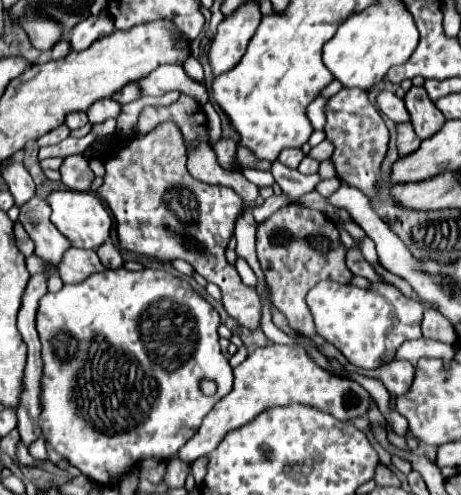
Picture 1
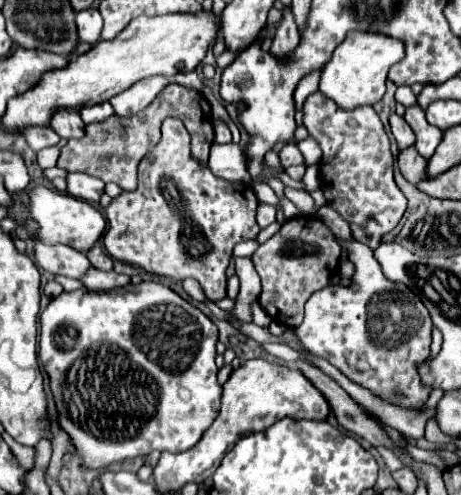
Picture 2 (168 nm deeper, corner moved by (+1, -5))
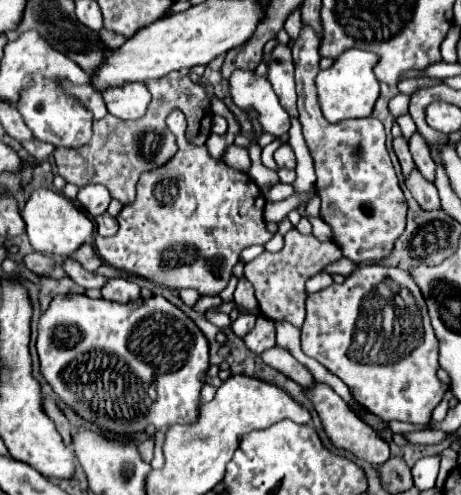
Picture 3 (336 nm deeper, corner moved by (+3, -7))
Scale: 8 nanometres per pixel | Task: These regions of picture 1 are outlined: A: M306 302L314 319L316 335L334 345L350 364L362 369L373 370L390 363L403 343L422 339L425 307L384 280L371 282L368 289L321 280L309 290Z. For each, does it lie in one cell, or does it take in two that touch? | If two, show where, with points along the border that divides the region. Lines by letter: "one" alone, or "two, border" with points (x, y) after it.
A: one

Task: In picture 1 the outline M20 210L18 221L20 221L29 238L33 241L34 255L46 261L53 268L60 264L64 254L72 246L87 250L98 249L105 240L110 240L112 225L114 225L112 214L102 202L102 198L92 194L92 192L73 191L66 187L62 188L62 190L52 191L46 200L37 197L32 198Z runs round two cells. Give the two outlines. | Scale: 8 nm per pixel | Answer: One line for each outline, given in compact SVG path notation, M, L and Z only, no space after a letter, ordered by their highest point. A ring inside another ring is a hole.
M64 187L62 190L52 191L46 201L51 209L50 220L59 233L62 233L71 242L71 246L96 250L105 240L110 240L114 220L110 210L102 202L102 198L96 194L73 191Z
M34 197L27 201L21 208L19 220L21 225L27 231L29 238L32 239L34 244L34 255L46 261L49 266L55 268L63 260L64 254L68 249L71 249L71 242L59 233L57 227L53 225L50 220L51 209L46 200Z

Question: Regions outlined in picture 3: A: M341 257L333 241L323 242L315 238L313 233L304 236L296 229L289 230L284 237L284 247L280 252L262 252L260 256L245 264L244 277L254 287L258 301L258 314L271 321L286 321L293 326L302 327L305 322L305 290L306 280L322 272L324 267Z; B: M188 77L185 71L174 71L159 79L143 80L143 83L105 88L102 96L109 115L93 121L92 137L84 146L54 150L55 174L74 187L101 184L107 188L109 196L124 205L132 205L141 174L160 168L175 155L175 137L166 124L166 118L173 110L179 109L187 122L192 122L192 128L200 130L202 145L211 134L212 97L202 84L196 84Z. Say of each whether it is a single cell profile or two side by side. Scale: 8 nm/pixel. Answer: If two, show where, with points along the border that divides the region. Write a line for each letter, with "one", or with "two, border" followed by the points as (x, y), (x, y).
A: one
B: two, border (143, 83), (149, 91), (150, 101), (141, 116), (125, 120), (111, 114), (109, 115)

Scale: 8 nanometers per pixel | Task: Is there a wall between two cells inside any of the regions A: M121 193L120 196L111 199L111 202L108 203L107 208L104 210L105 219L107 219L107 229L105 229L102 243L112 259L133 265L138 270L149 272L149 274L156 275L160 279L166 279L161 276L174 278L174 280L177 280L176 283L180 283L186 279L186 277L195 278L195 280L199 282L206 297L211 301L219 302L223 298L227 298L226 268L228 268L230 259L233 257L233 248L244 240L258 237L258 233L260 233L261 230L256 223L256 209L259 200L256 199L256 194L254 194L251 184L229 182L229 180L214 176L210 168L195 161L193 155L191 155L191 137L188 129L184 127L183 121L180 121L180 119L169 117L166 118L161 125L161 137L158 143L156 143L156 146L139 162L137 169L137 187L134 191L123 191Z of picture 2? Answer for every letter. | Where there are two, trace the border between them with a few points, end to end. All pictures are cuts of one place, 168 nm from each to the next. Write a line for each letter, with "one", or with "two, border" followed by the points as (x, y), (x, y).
A: one

